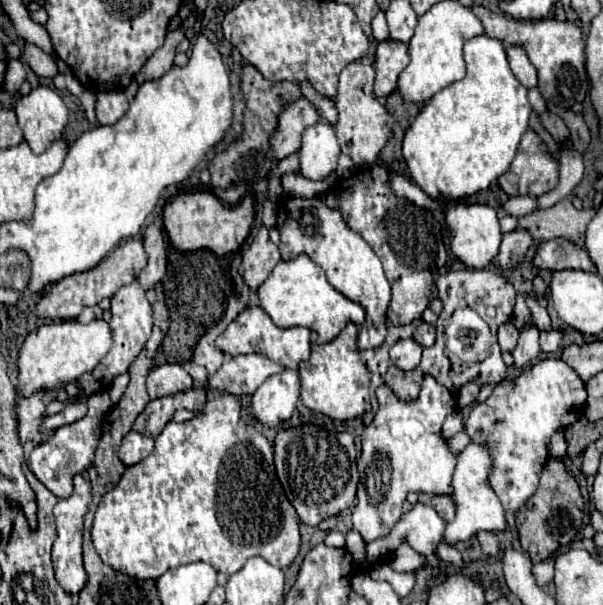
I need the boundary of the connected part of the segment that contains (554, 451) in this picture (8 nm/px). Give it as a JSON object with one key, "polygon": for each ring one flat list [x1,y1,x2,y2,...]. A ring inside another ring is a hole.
{"polygon":[[558,430,550,442,550,454,554,458,564,458,566,456,566,440,564,440,564,430]]}

